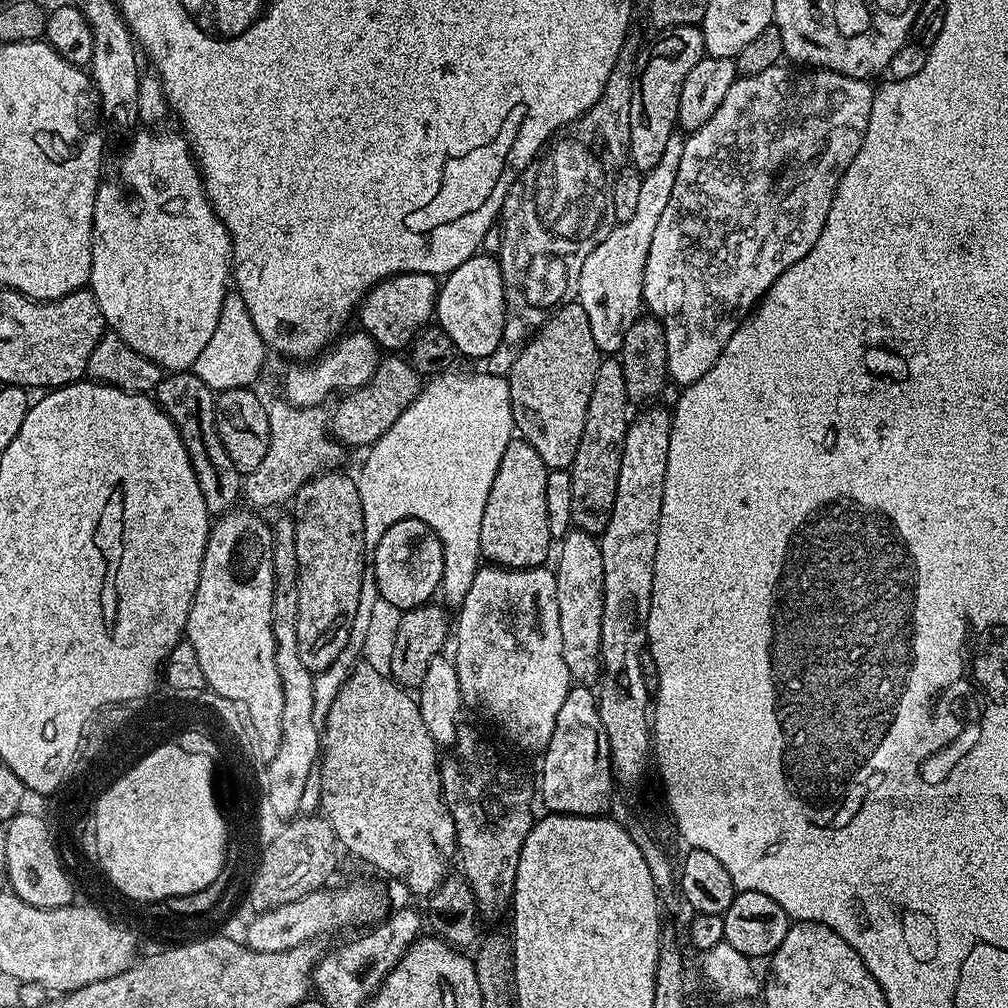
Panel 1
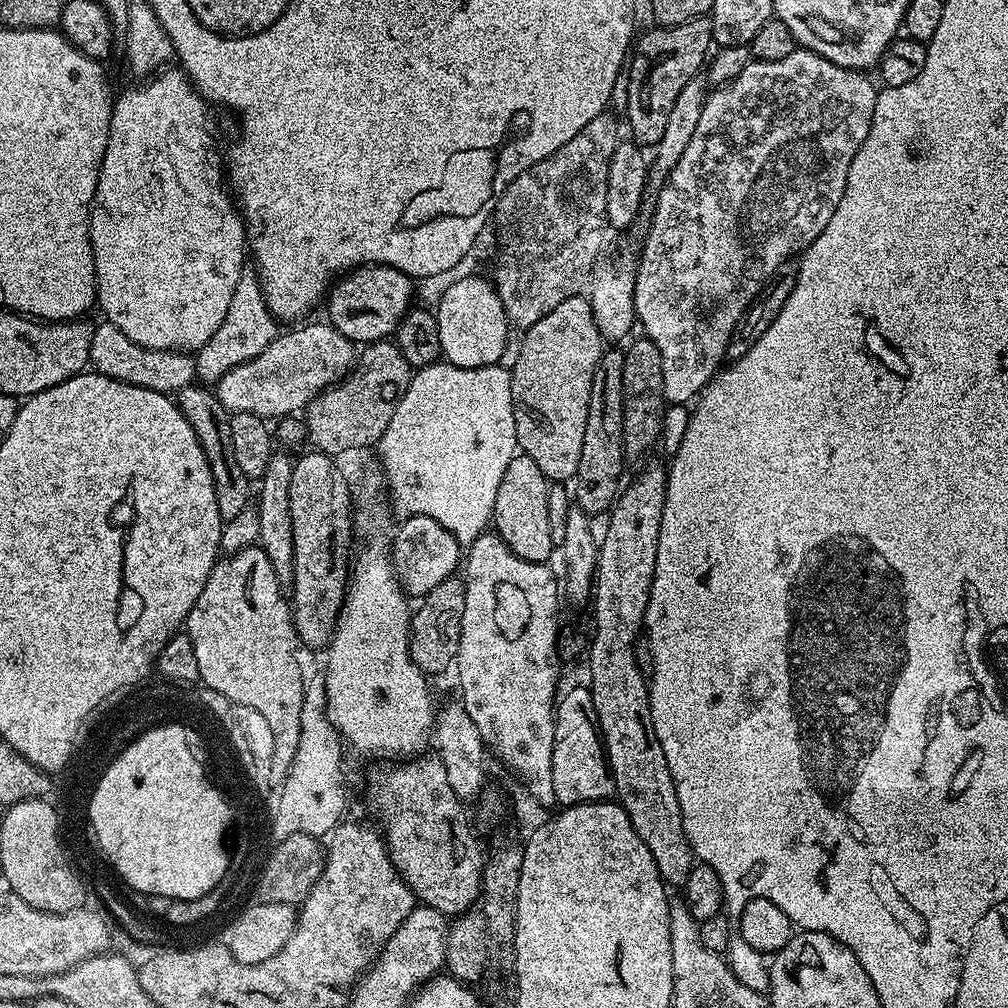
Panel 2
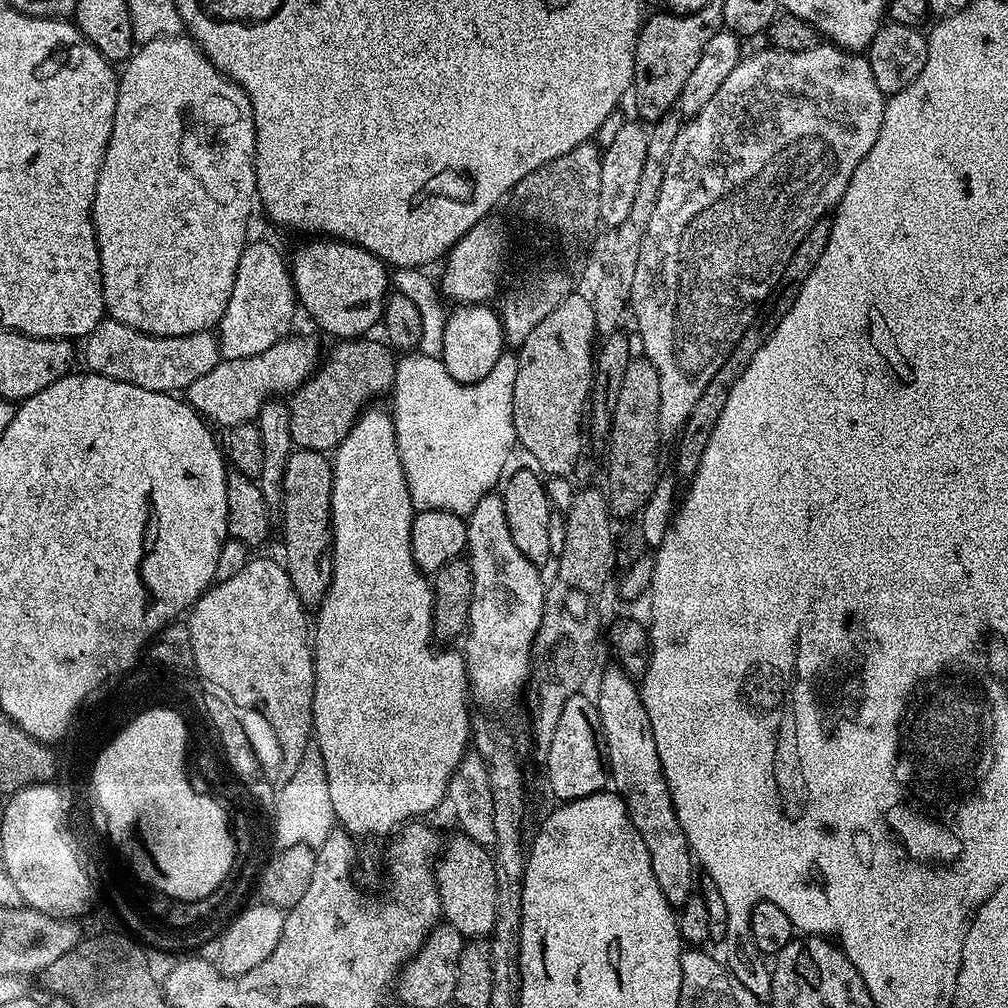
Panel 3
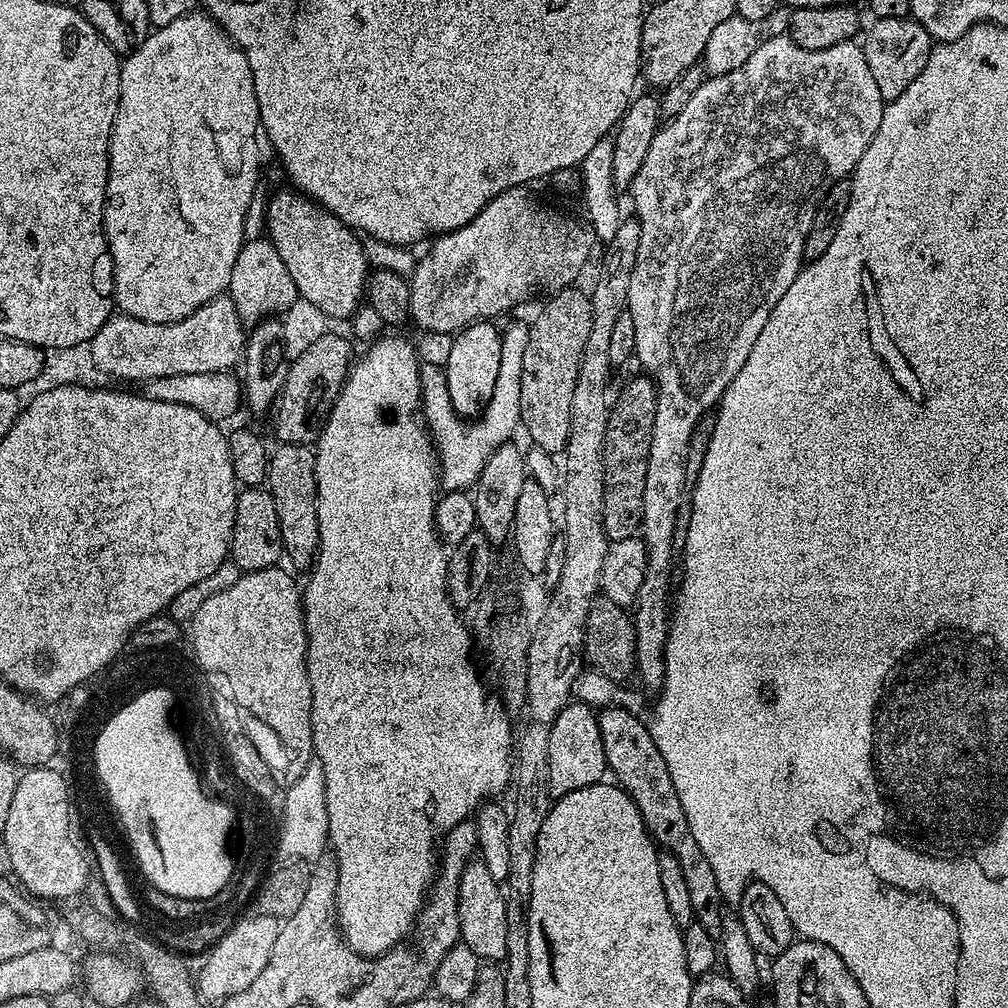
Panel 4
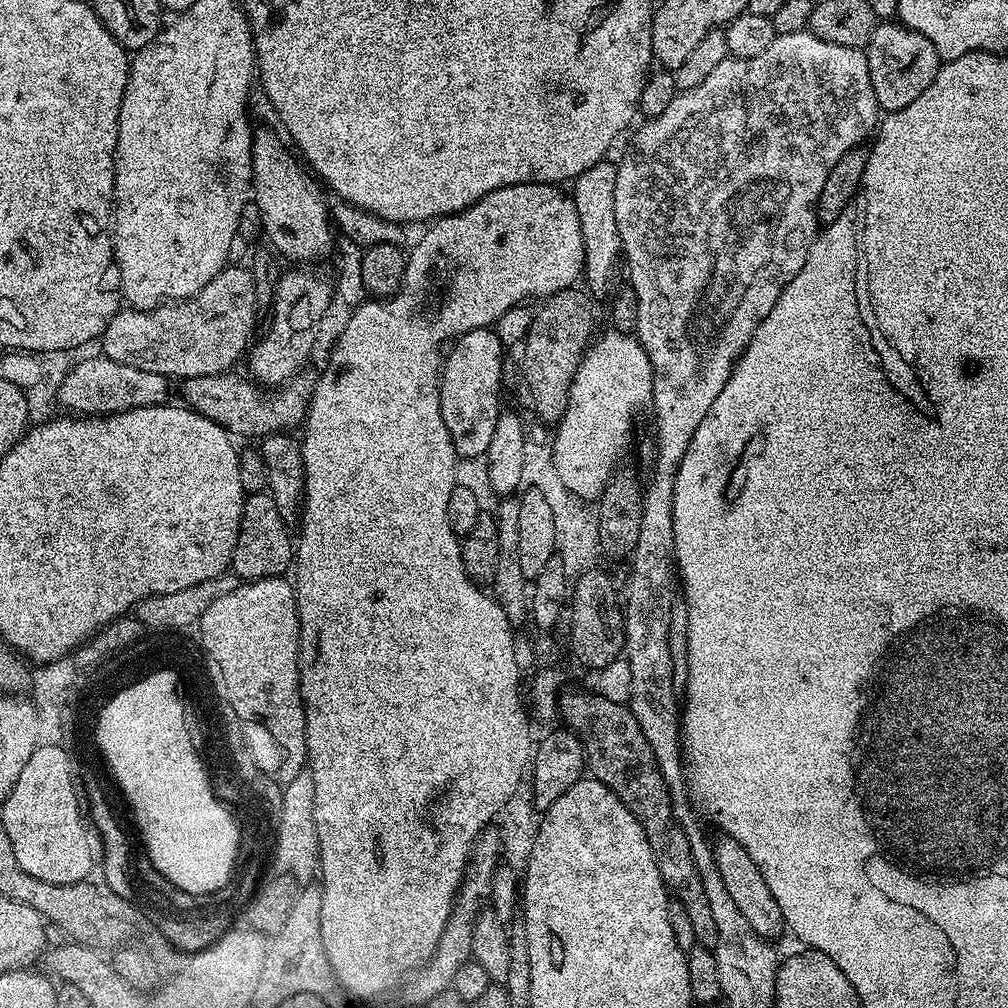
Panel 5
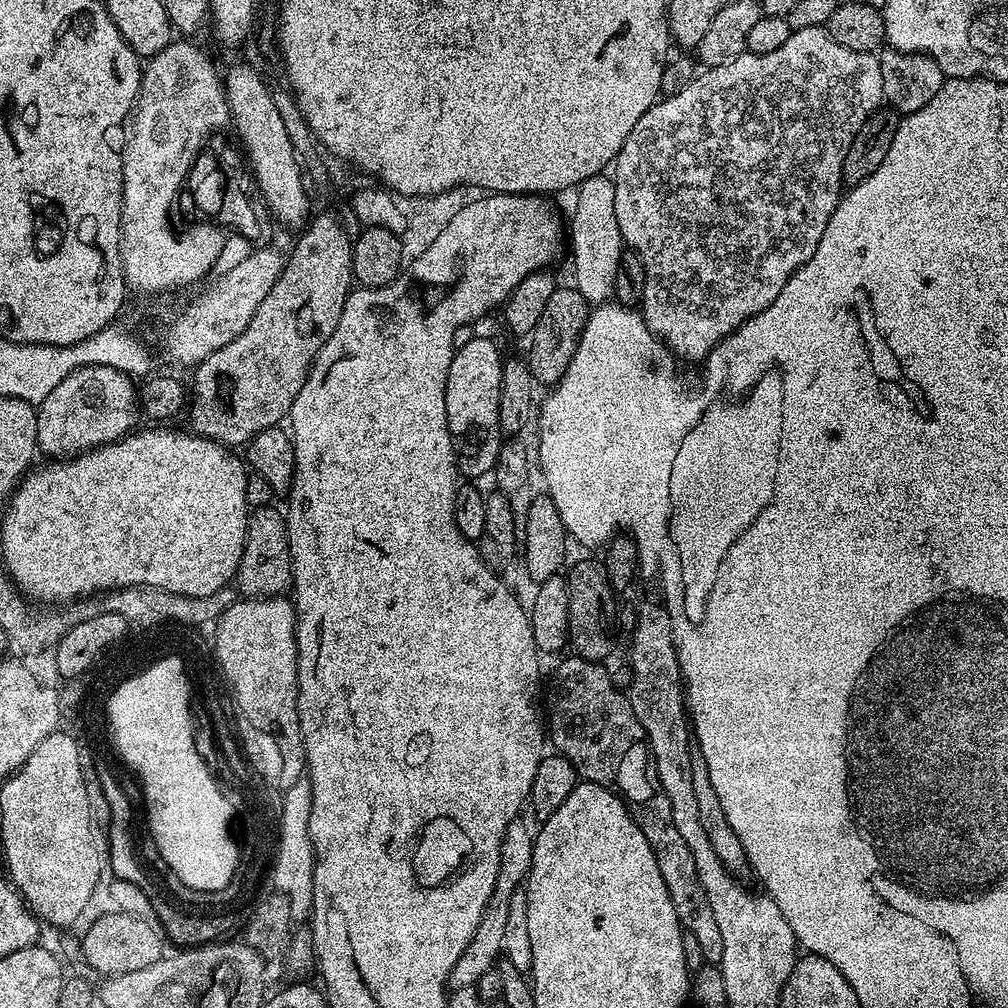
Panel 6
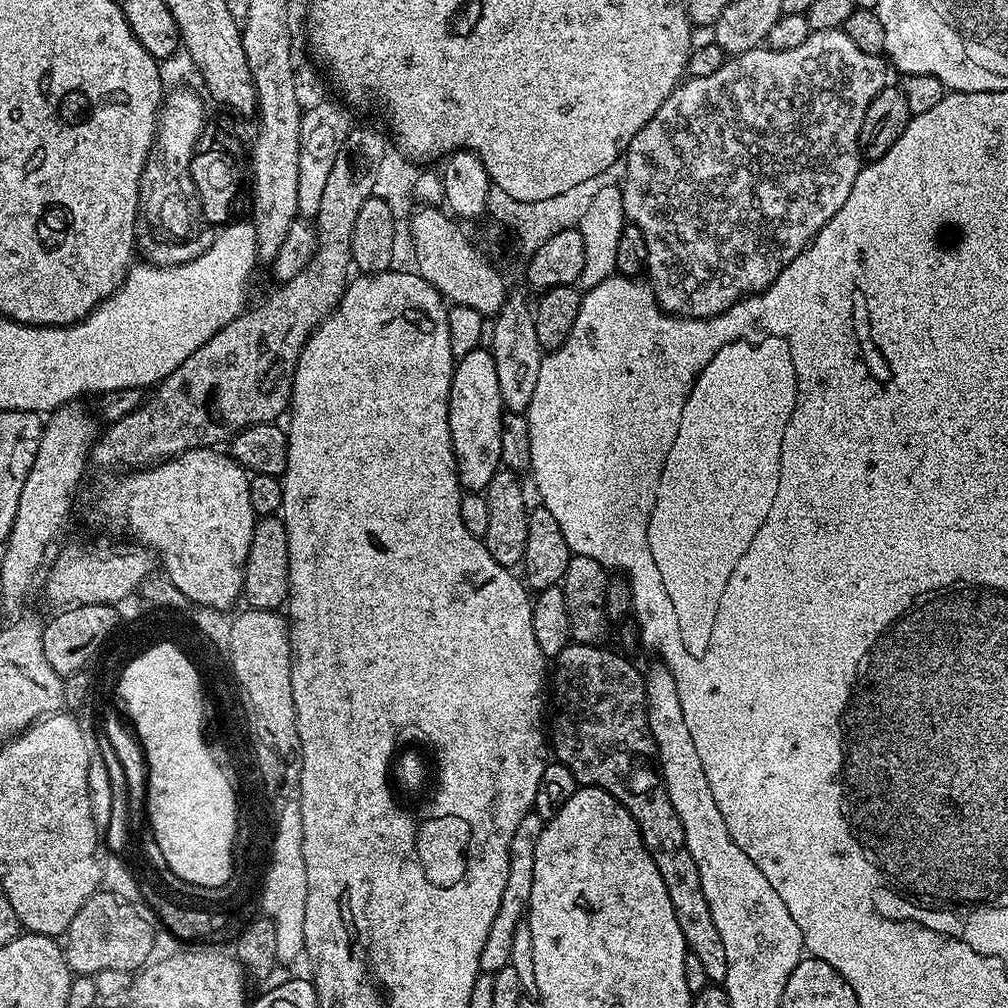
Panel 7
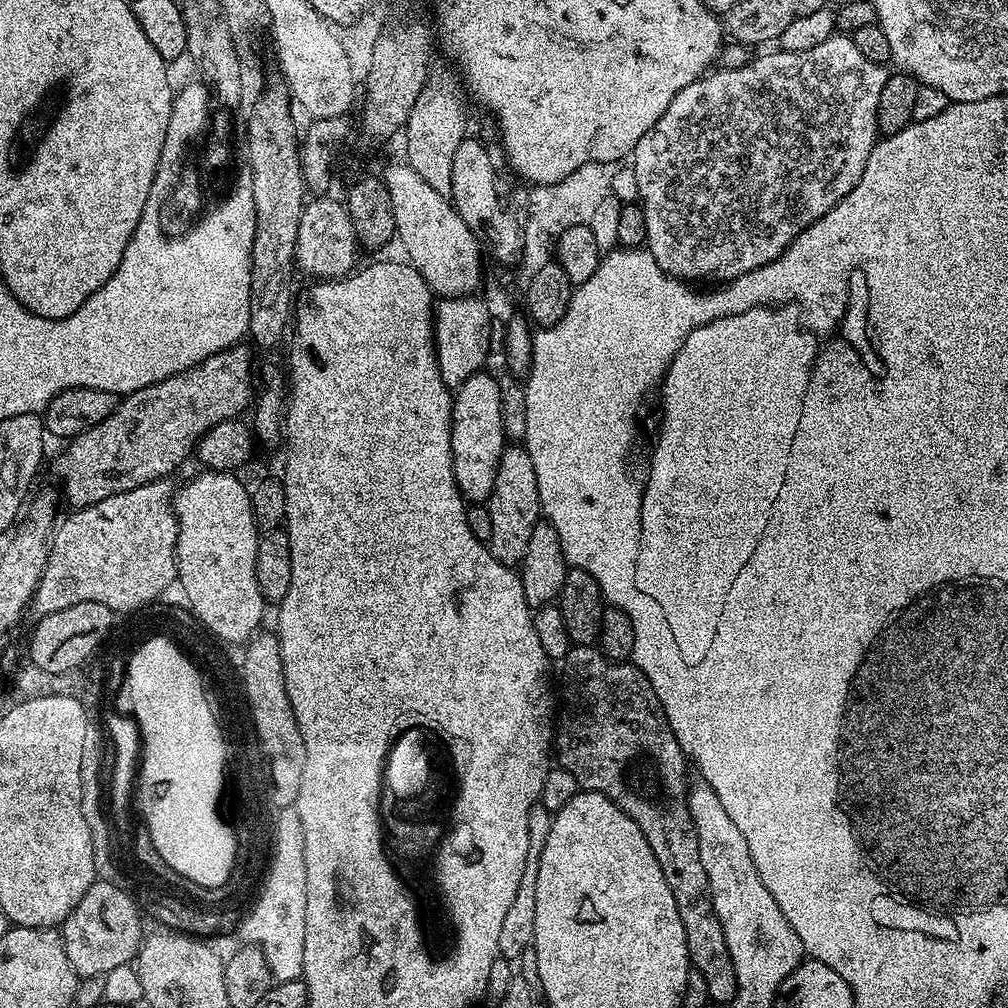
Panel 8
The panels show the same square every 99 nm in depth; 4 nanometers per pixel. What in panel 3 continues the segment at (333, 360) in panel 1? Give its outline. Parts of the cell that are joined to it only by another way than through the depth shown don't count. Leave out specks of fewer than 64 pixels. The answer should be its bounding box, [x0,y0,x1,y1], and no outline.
[186,336,321,430]

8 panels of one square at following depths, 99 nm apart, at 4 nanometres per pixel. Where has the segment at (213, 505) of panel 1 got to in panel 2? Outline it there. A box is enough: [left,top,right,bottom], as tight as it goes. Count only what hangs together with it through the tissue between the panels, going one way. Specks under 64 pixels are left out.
[174,382,254,521]

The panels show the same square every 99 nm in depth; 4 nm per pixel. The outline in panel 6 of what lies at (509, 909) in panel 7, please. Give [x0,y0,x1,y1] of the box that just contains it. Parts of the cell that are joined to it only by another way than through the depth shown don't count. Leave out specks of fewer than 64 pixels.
[448,822,533,989]

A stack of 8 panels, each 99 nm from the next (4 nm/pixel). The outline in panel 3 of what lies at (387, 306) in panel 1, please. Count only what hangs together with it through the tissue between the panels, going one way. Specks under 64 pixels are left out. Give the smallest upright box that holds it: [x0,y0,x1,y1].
[290,238,390,341]

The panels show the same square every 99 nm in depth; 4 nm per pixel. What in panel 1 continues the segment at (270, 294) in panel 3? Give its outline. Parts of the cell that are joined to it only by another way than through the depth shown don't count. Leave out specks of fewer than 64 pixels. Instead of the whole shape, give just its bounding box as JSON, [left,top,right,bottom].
[191,292,266,392]

